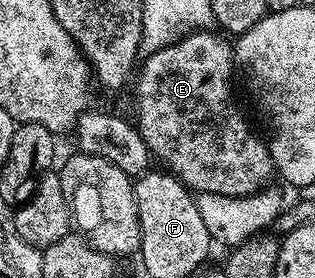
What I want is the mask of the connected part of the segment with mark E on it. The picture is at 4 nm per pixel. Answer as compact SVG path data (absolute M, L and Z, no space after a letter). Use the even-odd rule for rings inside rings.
M208 28L191 31L177 42L163 46L161 50L151 51L143 59L138 77L135 79L137 82L134 125L142 140L146 140L153 155L159 161L161 158L165 162L163 165L189 190L216 193L230 198L246 197L258 193L272 182L272 154L268 151L267 141L252 131L251 124L244 119L244 114L232 95L233 43L223 33L211 34L212 32Z

